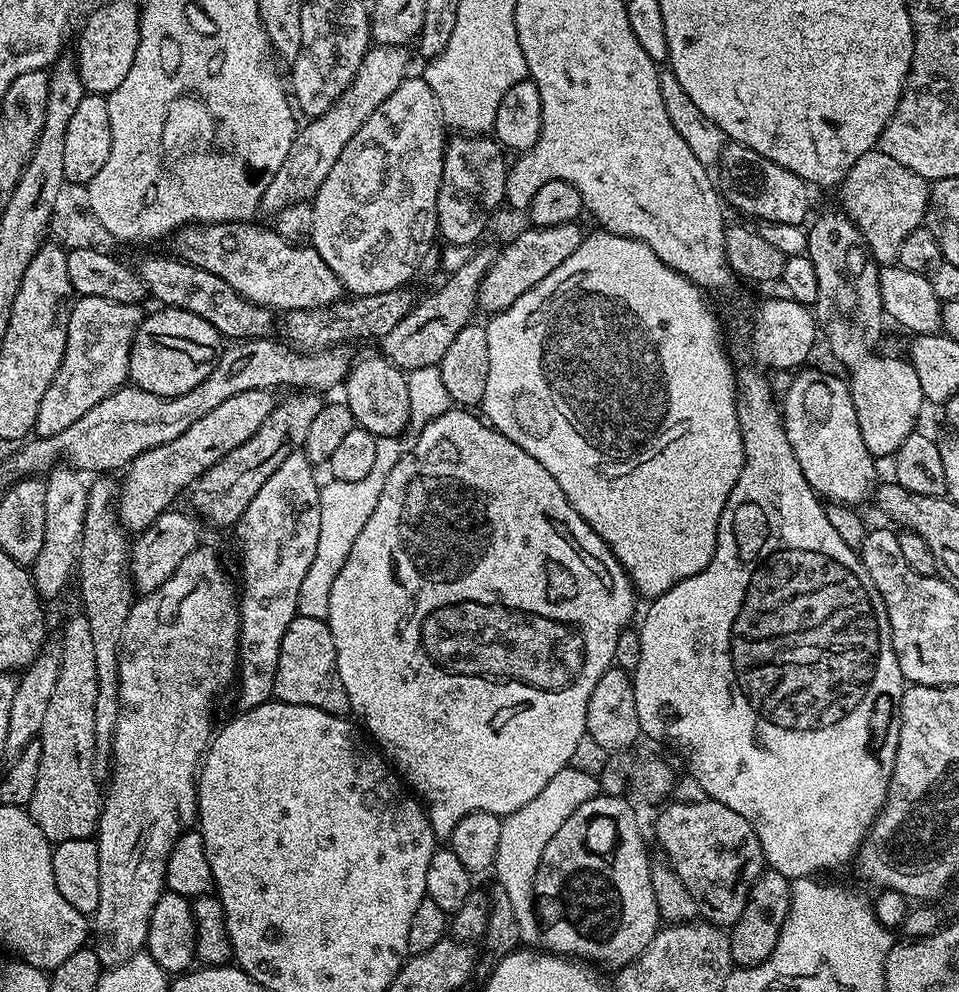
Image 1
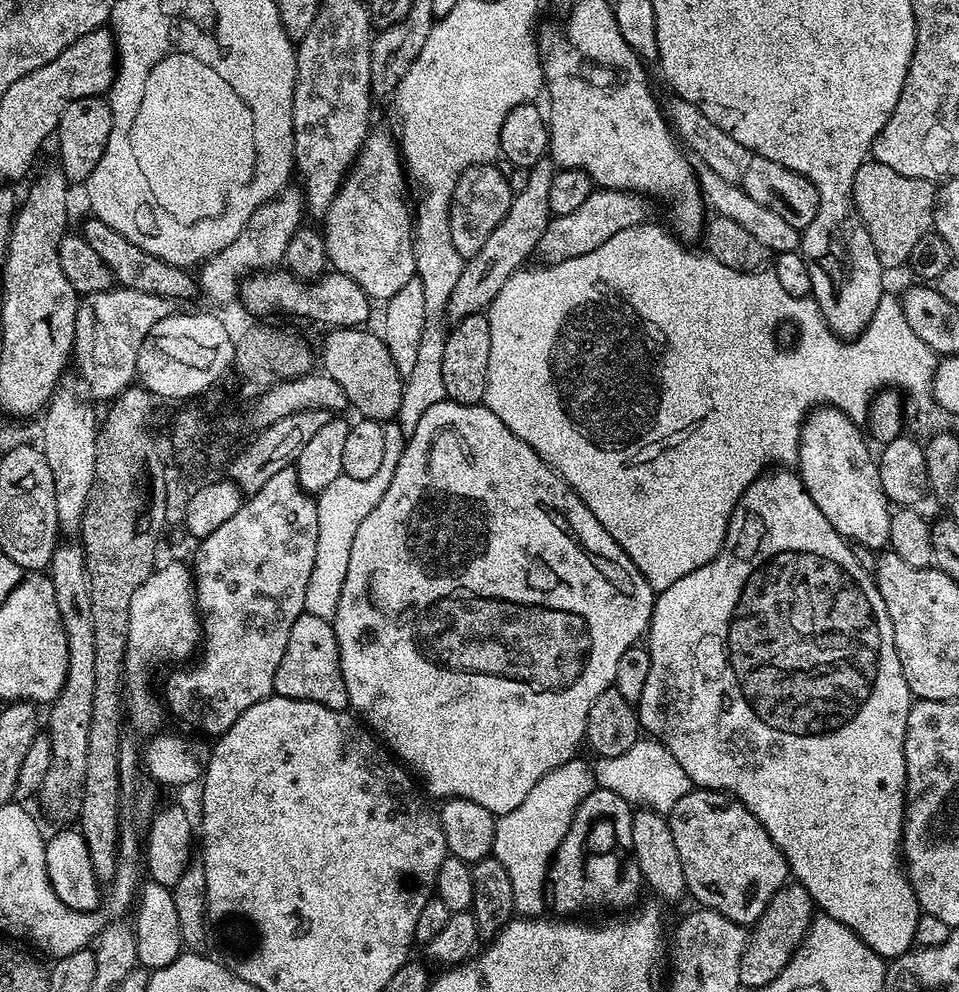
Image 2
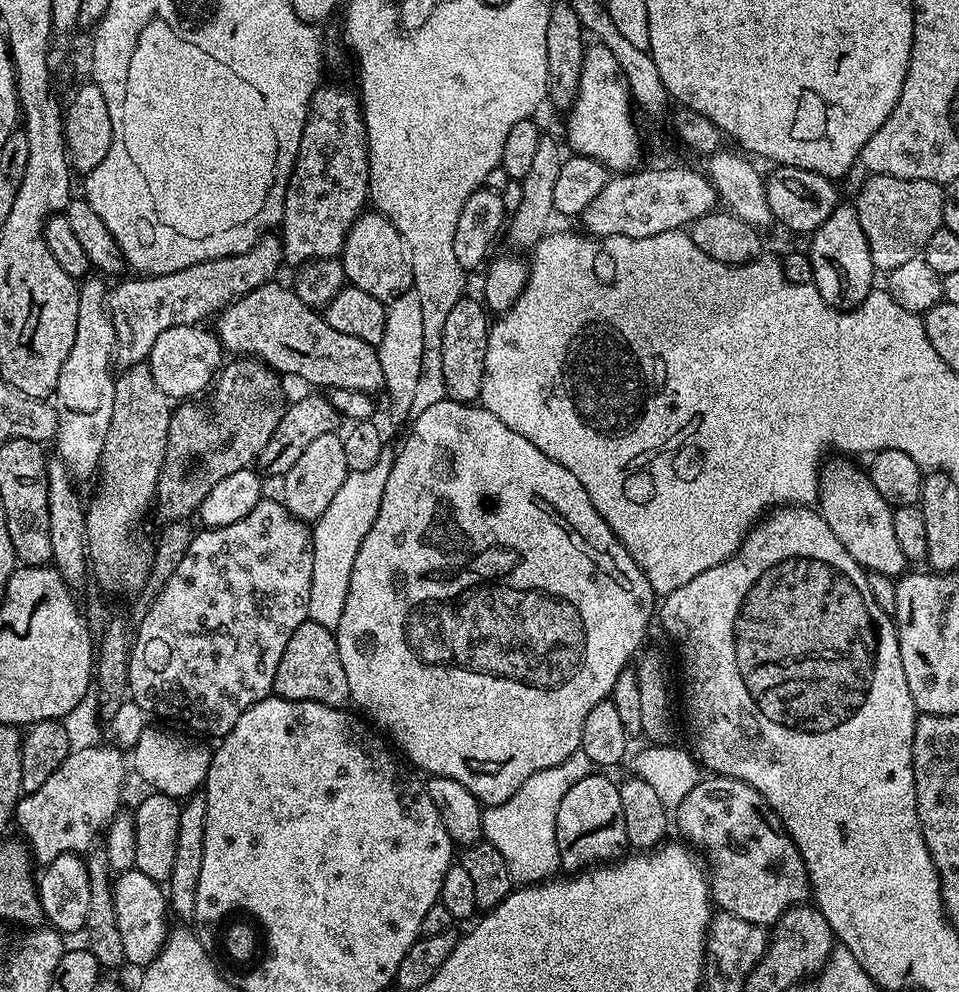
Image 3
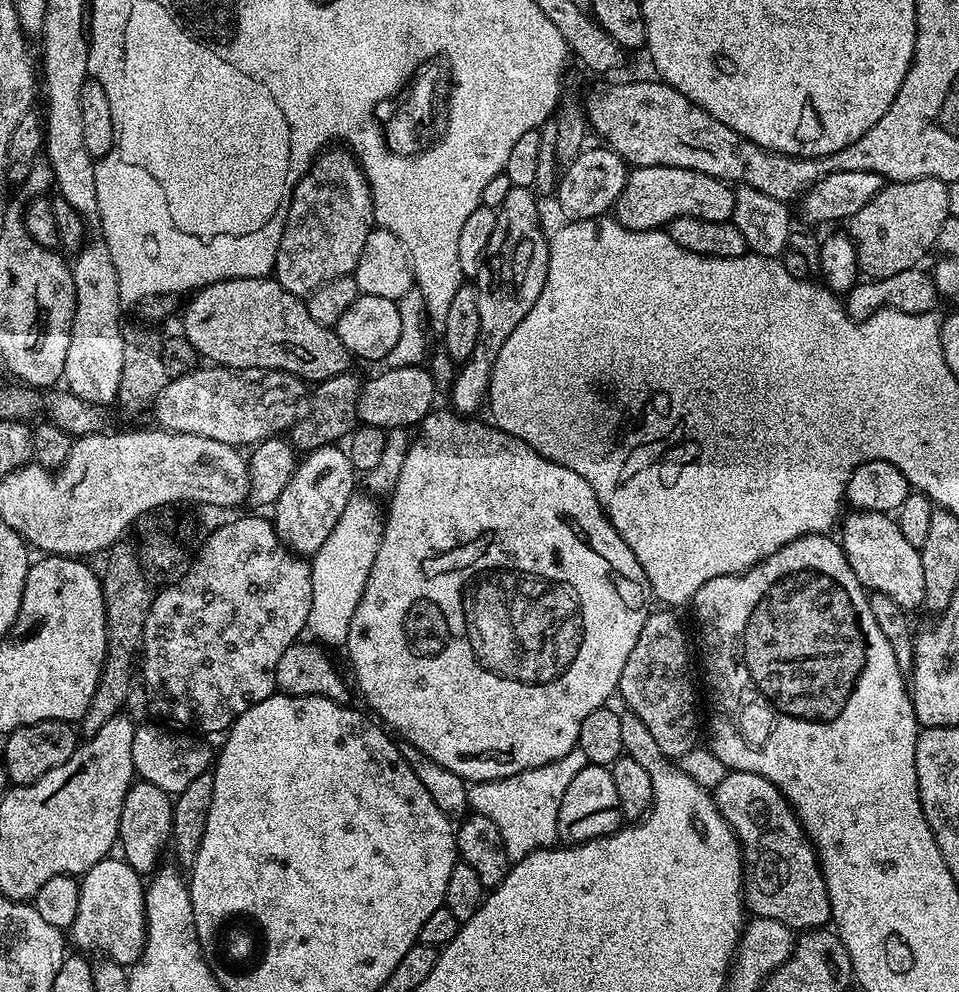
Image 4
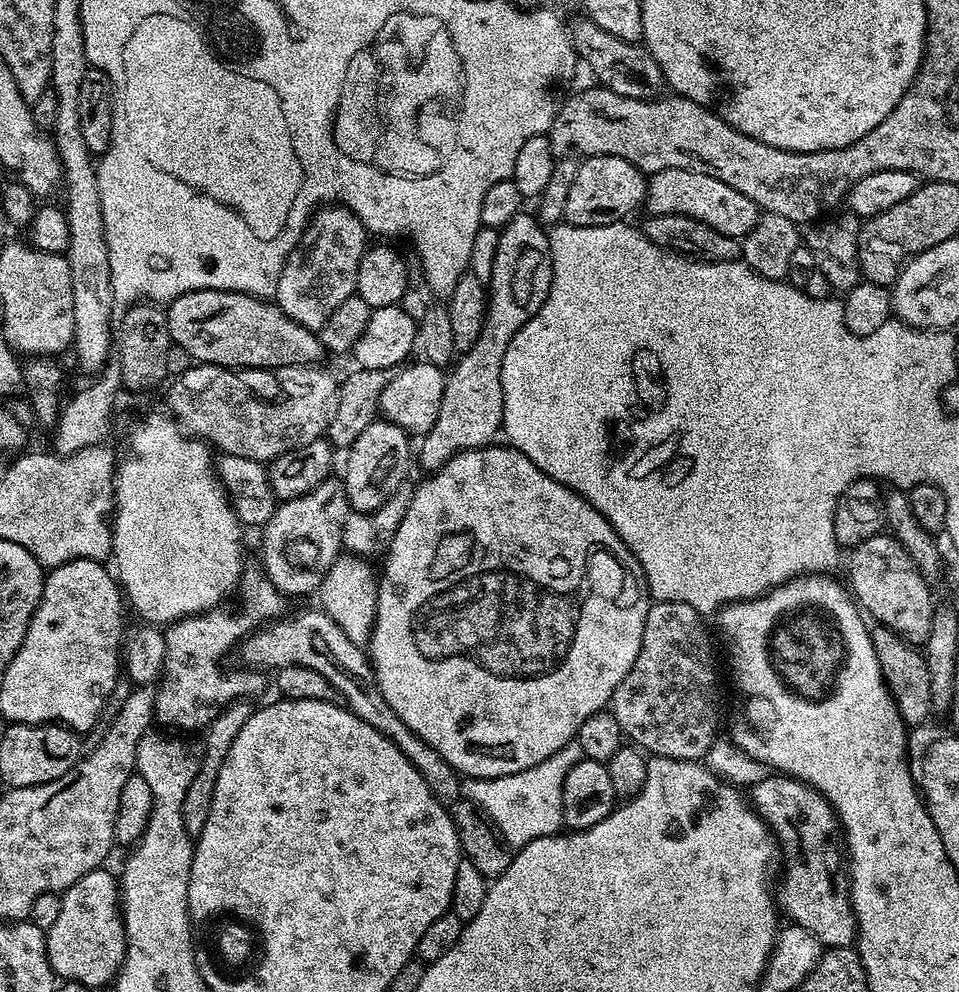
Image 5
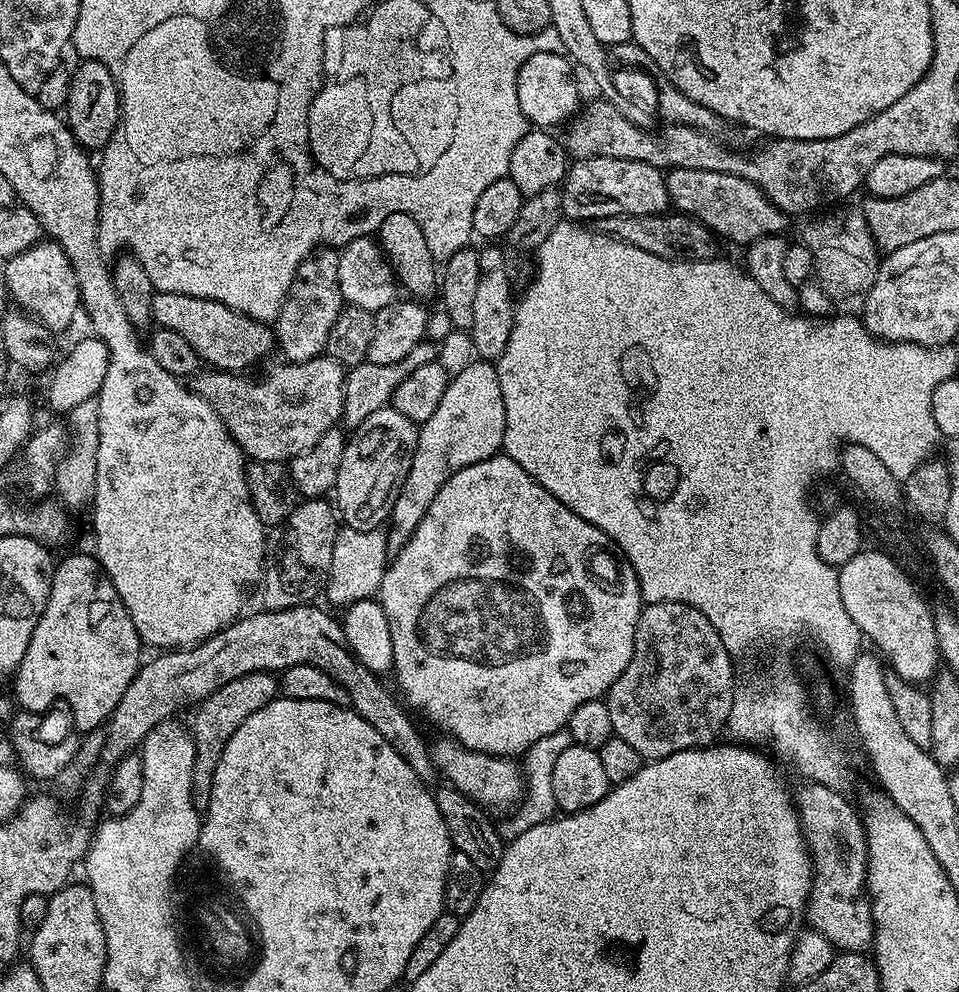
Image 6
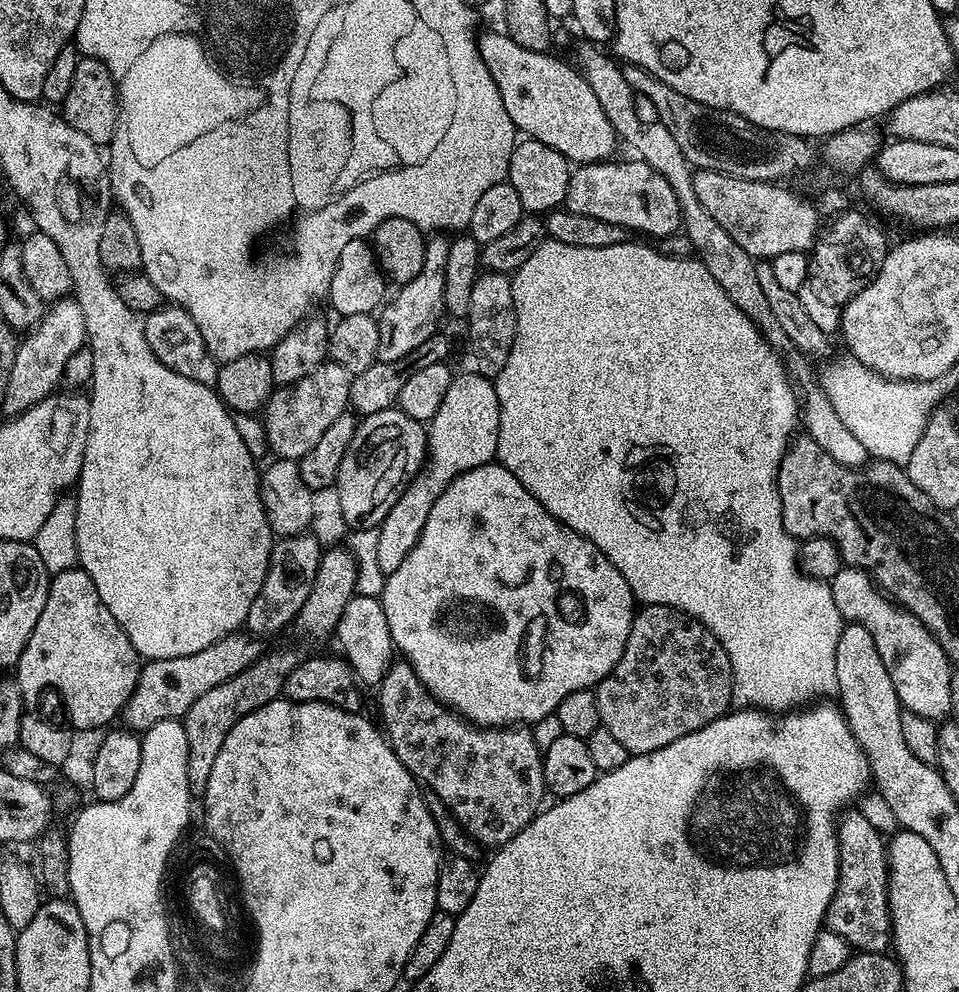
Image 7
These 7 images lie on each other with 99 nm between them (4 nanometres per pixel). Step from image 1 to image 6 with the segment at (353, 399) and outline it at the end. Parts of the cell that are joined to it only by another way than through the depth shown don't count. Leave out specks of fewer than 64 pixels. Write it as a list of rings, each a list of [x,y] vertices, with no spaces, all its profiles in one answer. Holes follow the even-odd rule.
[[[156,292],[152,297],[152,318],[157,325],[160,323],[164,327],[161,329],[181,336],[197,357],[208,363],[205,365],[221,372],[243,373],[247,364],[256,364],[263,356],[274,352],[274,332],[268,329],[271,327],[265,321],[250,318],[222,302]]]

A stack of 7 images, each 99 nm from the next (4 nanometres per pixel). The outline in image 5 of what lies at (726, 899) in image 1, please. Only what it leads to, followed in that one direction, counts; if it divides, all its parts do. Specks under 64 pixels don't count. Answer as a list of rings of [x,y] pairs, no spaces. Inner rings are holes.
[[[769,774],[757,784],[751,785],[750,803],[760,819],[768,826],[777,845],[788,848],[792,856],[804,856],[804,864],[788,864],[784,868],[784,877],[779,880],[774,896],[781,913],[788,915],[791,923],[802,926],[814,934],[821,946],[828,948],[850,948],[856,939],[856,916],[852,912],[849,893],[832,880],[832,876],[841,875],[842,864],[832,860],[828,864],[828,843],[838,836],[836,811],[818,790],[809,788],[793,776]]]

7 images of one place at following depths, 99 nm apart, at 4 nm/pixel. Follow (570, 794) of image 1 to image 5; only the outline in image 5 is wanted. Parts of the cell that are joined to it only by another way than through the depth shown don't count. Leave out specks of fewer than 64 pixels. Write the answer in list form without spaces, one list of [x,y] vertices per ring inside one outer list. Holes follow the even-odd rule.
[[[572,740],[543,762],[518,771],[517,774],[488,780],[463,777],[460,794],[463,799],[474,802],[491,818],[492,825],[499,830],[500,837],[508,843],[509,849],[519,850],[543,836],[557,835],[564,828],[562,786],[569,770],[584,757],[581,744]]]

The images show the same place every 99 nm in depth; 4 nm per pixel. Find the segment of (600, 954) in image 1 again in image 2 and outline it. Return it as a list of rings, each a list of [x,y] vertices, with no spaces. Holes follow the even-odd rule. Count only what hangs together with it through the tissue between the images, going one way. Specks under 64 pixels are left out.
[[[595,787],[576,812],[576,816],[572,820],[572,825],[566,830],[566,838],[562,838],[560,849],[556,851],[556,855],[552,858],[552,866],[548,870],[547,887],[550,889],[550,904],[557,908],[559,915],[564,918],[572,918],[576,912],[588,912],[591,908],[624,908],[620,910],[628,910],[637,903],[636,899],[640,896],[640,888],[642,892],[642,881],[640,879],[640,867],[637,866],[635,860],[625,858],[621,862],[620,868],[608,868],[605,872],[587,872],[584,869],[584,851],[591,846],[595,840],[624,840],[624,842],[632,839],[632,814],[633,805],[630,806],[629,801],[625,797],[611,793],[610,790]]]

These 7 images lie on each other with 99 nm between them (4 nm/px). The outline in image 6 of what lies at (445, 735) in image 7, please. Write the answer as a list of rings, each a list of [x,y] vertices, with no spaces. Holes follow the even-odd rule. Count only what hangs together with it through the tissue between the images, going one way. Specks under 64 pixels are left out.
[[[440,738],[432,740],[432,760],[436,764],[437,773],[445,776],[447,783],[457,788],[462,794],[489,813],[504,812],[508,814],[519,805],[525,797],[525,774],[521,765],[510,756],[491,756],[485,752],[475,752],[462,746],[457,740]]]

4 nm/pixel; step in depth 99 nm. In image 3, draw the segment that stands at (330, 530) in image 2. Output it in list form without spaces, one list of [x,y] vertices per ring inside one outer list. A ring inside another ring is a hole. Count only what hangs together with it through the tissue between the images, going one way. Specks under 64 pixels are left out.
[[[386,444],[378,456],[378,461],[370,470],[352,471],[348,473],[333,501],[314,522],[312,528],[312,545],[314,546],[313,577],[310,582],[310,599],[308,617],[319,625],[335,629],[341,621],[342,610],[345,609],[346,594],[349,593],[350,576],[353,573],[354,558],[357,557],[358,546],[373,526],[381,506],[382,492],[393,469],[395,449]]]

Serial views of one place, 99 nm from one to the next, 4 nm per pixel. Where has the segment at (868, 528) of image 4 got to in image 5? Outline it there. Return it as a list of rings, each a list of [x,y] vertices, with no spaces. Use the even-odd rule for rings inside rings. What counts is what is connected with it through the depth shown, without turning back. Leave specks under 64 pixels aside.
[[[877,534],[863,540],[861,544],[857,544],[851,549],[849,558],[846,560],[846,568],[848,564],[848,580],[847,587],[850,589],[857,605],[869,617],[874,618],[873,621],[877,625],[884,625],[894,631],[902,639],[907,640],[910,645],[920,646],[928,639],[930,634],[930,622],[932,621],[932,613],[934,611],[934,603],[932,604],[932,592],[929,583],[925,581],[919,570],[914,566],[914,562],[906,554],[906,550],[900,543],[896,541],[895,536],[891,534]]]

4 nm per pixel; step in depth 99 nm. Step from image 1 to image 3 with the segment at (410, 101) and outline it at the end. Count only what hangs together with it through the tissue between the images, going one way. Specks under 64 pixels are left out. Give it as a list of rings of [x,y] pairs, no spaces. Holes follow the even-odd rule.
[[[365,210],[352,223],[342,253],[344,279],[358,290],[366,290],[374,298],[389,302],[398,298],[414,284],[414,265],[407,244],[398,230],[382,213]]]

